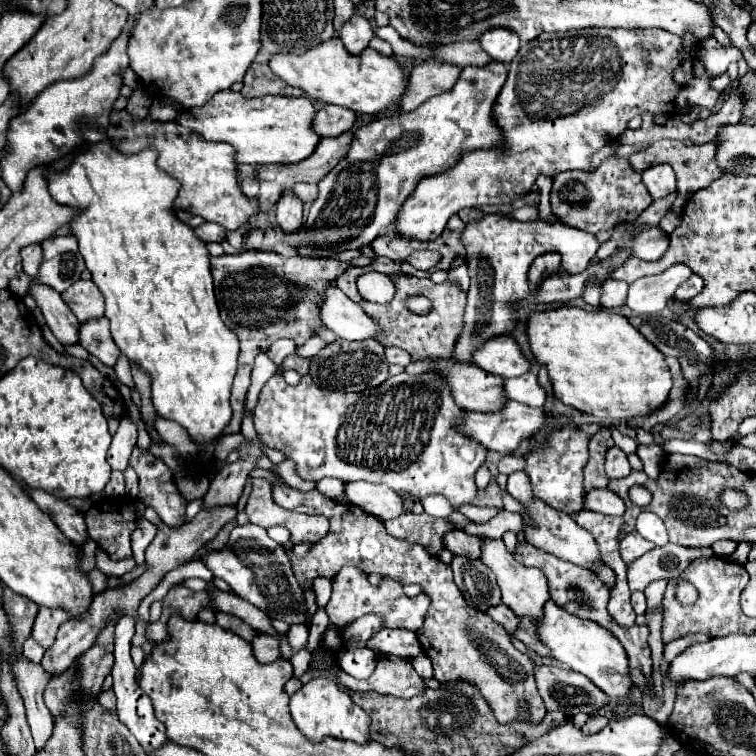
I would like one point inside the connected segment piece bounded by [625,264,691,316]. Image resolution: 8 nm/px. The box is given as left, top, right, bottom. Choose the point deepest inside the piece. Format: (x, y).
(649, 295)

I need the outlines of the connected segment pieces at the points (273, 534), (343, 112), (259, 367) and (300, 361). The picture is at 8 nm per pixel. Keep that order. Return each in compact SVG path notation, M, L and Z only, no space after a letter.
M273 526L267 529L267 533L271 539L279 544L285 544L290 540L290 532L283 526Z
M329 104L317 112L313 130L319 136L339 136L339 134L351 130L355 122L357 122L357 114L353 110Z
M259 354L255 358L255 368L253 368L253 376L251 376L251 388L247 392L247 400L245 400L245 410L249 414L253 414L255 410L255 404L257 404L257 394L259 390L263 388L263 384L277 372L277 366L265 356L265 354Z
M291 354L291 356L287 356L287 358L283 360L281 368L283 368L283 370L293 368L293 370L297 370L299 374L307 374L307 370L309 370L309 360L307 360L307 358L301 358L301 356L297 356L297 354Z

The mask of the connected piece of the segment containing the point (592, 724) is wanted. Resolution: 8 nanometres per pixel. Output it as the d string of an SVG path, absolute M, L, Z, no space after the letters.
M593 716L593 718L589 718L589 722L583 726L583 732L585 734L595 734L595 732L599 732L601 728L605 728L609 724L609 718L607 716Z

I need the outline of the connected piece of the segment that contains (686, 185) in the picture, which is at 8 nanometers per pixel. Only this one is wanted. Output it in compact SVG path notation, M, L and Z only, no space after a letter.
M659 140L655 144L651 144L645 152L639 152L639 154L633 154L629 158L631 166L637 170L637 172L643 172L647 170L649 166L655 166L655 164L671 164L676 175L676 188L679 194L691 196L693 192L709 186L709 182L721 178L725 172L717 166L715 163L715 156L719 142L711 140L710 142L697 144L697 146L685 146L683 142L677 142L677 140Z

